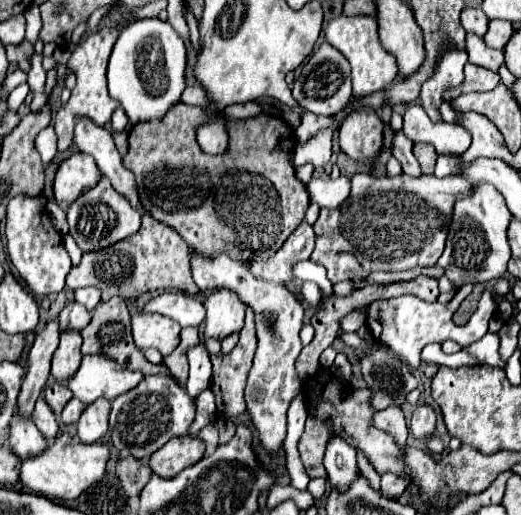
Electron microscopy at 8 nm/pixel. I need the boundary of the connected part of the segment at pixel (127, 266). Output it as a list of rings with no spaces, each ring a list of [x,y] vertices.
[[[144,214],[142,226],[134,236],[128,236],[120,240],[120,244],[112,244],[112,248],[104,248],[102,252],[84,252],[80,264],[68,272],[66,288],[96,286],[102,292],[102,302],[112,296],[128,300],[156,290],[180,290],[188,296],[196,296],[198,288],[192,280],[188,252],[190,246],[180,238],[180,234],[154,220],[150,214]]]

